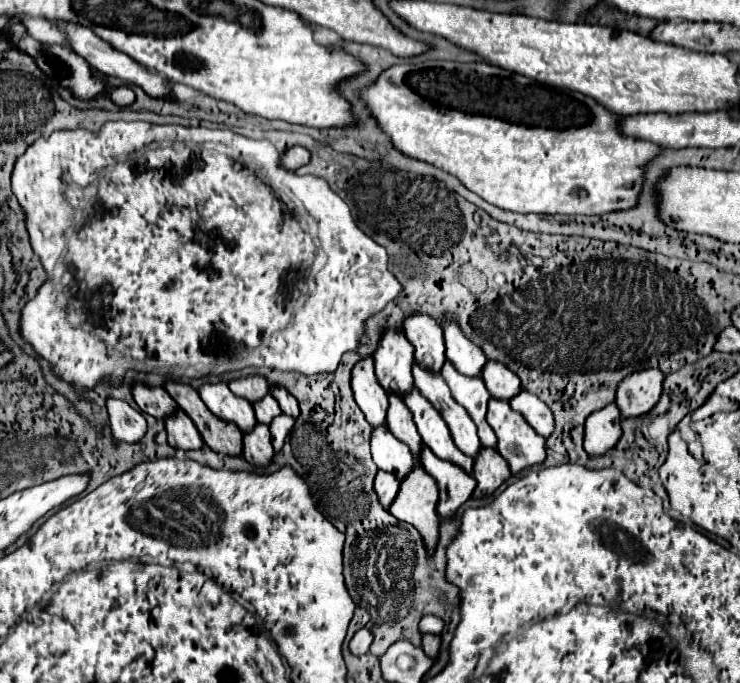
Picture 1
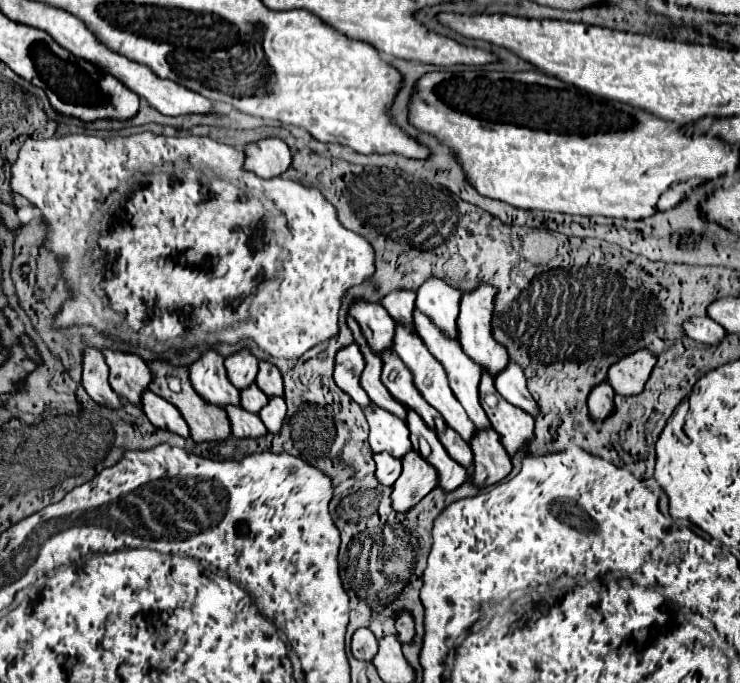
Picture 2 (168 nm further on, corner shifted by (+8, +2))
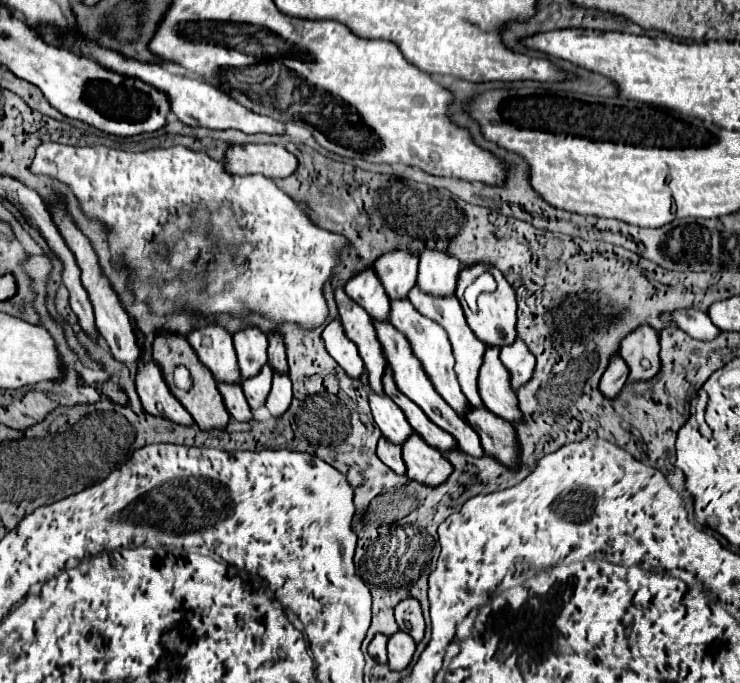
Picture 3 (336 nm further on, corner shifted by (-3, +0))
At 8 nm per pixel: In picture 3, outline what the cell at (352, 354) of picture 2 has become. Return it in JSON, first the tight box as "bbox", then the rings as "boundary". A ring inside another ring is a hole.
{"bbox":[322,320,366,380],"boundary":[[[340,320],[330,322],[324,328],[322,338],[324,338],[324,344],[328,348],[328,354],[340,364],[340,368],[344,372],[348,372],[350,378],[360,380],[362,374],[366,372],[366,368],[364,368],[364,362],[360,360],[356,344],[352,340],[348,340],[348,336],[344,334],[344,328],[342,328]]]}

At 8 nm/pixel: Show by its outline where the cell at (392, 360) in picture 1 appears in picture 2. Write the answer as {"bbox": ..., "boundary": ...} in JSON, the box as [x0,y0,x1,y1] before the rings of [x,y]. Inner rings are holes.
{"bbox":[349,300,395,354],"boundary":[[[355,300],[349,306],[349,314],[361,324],[361,330],[367,338],[367,344],[375,354],[381,354],[383,350],[393,346],[393,334],[395,334],[395,320],[387,314],[387,310],[381,308],[381,304]]]}

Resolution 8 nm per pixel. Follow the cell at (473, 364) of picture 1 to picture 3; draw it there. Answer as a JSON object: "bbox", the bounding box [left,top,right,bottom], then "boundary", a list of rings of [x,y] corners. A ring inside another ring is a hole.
{"bbox":[418,252,460,296],"boundary":[[[424,252],[418,266],[418,286],[430,296],[454,296],[460,262],[444,252]]]}

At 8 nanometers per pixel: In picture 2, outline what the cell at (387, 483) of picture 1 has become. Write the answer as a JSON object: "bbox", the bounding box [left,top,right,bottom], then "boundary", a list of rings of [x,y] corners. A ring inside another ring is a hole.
{"bbox":[373,454,401,486],"boundary":[[[373,454],[373,460],[377,464],[377,480],[383,486],[393,486],[393,482],[399,478],[401,474],[401,460],[393,458],[391,454]]]}

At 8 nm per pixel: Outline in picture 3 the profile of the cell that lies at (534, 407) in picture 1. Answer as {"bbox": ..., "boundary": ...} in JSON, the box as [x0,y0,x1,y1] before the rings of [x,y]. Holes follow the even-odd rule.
{"bbox":[500,338,536,390],"boundary":[[[516,338],[516,342],[512,346],[500,348],[500,360],[510,372],[512,390],[518,390],[524,384],[528,384],[528,380],[534,374],[536,358],[534,358],[534,354],[526,348],[526,344],[520,338]]]}

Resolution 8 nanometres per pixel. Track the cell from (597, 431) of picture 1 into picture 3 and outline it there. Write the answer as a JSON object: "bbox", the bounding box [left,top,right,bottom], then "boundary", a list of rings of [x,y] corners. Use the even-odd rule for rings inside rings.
{"bbox":[600,354,628,398],"boundary":[[[618,354],[612,356],[612,364],[608,364],[608,368],[600,380],[600,392],[606,398],[616,398],[620,394],[620,390],[624,388],[626,378],[628,378],[628,366],[624,364],[624,360]]]}

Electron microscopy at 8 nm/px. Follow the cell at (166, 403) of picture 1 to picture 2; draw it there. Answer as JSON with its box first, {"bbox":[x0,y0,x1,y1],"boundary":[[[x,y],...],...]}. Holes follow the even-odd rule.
{"bbox":[103,350,151,406],"boundary":[[[103,350],[103,356],[109,366],[111,388],[139,406],[141,394],[151,382],[151,372],[145,360],[137,354],[127,354],[119,350]]]}

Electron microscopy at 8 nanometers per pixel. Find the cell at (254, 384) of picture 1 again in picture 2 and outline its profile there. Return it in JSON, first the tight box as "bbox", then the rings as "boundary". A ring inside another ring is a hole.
{"bbox":[225,348,259,390],"boundary":[[[247,348],[225,358],[227,376],[233,382],[233,386],[239,388],[239,390],[243,390],[245,386],[249,386],[255,380],[257,364],[259,364],[259,360]]]}

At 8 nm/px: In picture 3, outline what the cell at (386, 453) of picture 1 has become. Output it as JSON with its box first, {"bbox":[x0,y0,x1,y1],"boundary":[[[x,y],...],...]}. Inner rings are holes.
{"bbox":[370,392,414,446],"boundary":[[[372,392],[370,394],[370,408],[372,408],[372,414],[374,414],[378,428],[382,430],[382,436],[388,442],[402,446],[414,434],[404,412],[392,402],[392,398]]]}

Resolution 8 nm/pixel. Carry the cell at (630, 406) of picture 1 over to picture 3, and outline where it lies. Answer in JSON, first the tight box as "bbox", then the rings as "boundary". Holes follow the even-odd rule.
{"bbox":[618,328,660,382],"boundary":[[[636,328],[620,342],[618,352],[630,368],[630,382],[644,382],[660,372],[660,344],[654,328]]]}

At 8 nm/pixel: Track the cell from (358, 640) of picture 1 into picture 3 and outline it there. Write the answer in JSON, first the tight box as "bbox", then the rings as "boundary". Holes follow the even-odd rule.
{"bbox":[368,634,388,664],"boundary":[[[376,634],[374,640],[372,640],[370,646],[368,646],[368,654],[370,654],[378,664],[386,664],[386,642],[388,642],[388,636]]]}

